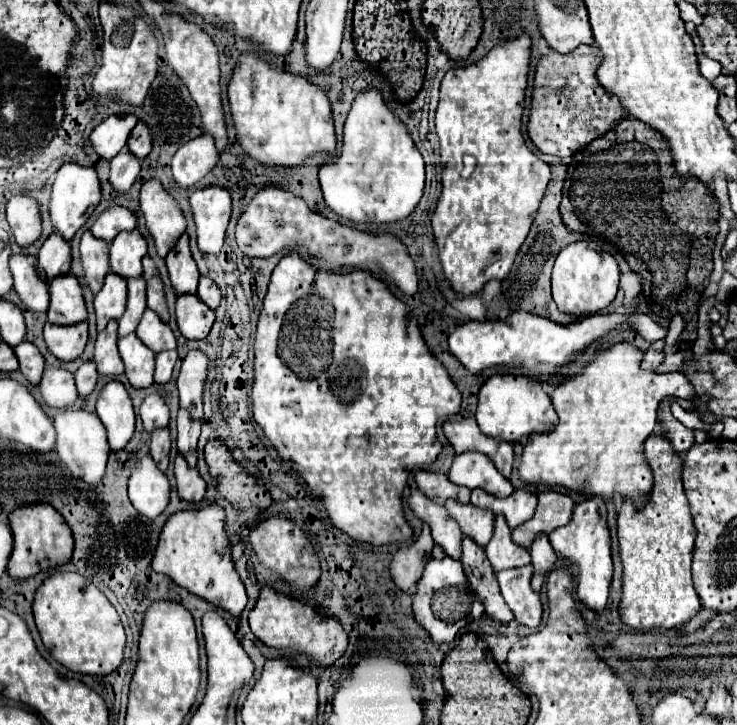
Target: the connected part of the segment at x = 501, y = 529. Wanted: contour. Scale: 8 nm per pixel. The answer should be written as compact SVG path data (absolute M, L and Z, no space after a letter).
M496 517L496 529L494 535L490 539L490 543L486 545L486 555L494 567L494 571L502 571L502 569L512 569L512 567L524 567L530 563L530 553L528 549L516 545L510 537L510 529L508 523L504 521L504 517Z

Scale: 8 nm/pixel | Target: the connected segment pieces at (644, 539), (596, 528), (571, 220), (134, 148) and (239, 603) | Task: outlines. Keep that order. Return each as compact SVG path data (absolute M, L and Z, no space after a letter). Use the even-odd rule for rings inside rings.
M650 435L644 443L646 461L654 473L654 487L648 503L638 511L634 505L622 505L618 511L618 541L620 541L620 557L624 565L624 587L620 601L620 617L626 625L634 629L652 629L652 627L678 627L690 621L700 611L700 599L694 591L692 583L692 551L696 529L692 525L690 507L680 481L680 465L682 457L674 451L672 443L664 435Z
M590 497L578 503L570 523L550 533L550 543L558 555L570 559L580 569L580 581L578 581L578 591L576 591L578 599L586 603L590 609L602 611L606 605L608 589L612 581L612 543L610 543L604 499Z
M624 119L610 133L578 151L572 165L568 165L560 213L570 231L606 235L616 247L640 247L640 255L626 255L626 261L632 271L644 277L646 299L660 301L652 305L662 307L650 307L654 315L670 319L674 313L682 313L684 333L680 347L690 349L698 331L698 301L706 283L710 283L710 245L716 243L720 205L714 199L712 189L698 177L676 173L664 137L642 121ZM602 149L648 149L648 163L590 165L590 157L594 153L604 153ZM666 301L668 307L664 307Z
M138 121L138 125L132 129L130 139L128 139L128 149L138 159L144 159L150 153L150 149L152 149L152 135L148 133L148 127L142 121Z
M206 505L202 509L176 511L162 527L152 569L172 577L180 587L218 605L232 615L240 615L246 607L246 589L232 561L232 547L224 529L226 513L220 505Z

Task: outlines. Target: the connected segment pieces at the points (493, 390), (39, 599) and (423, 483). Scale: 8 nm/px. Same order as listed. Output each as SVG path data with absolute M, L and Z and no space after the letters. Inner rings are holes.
M494 373L480 387L476 421L482 433L490 437L498 437L504 441L518 441L522 435L554 429L558 417L540 381L532 381L522 373Z
M54 573L34 593L34 621L44 647L66 669L108 675L124 659L124 627L106 595L78 573Z
M416 471L416 483L422 493L426 493L432 501L444 505L446 499L456 499L462 503L468 503L470 489L458 487L456 483L448 481L444 473L430 473L430 471Z

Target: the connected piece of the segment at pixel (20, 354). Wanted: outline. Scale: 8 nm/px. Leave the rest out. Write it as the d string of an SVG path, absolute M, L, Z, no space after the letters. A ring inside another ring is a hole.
M22 341L22 345L16 345L14 353L20 361L20 371L24 373L24 377L32 385L38 385L42 379L42 371L44 371L44 357L38 351L38 347L30 341Z

